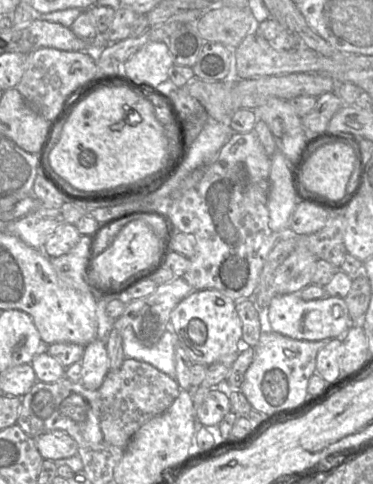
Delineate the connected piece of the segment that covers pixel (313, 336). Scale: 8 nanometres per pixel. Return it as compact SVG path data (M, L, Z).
M297 293L276 295L270 300L267 311L272 331L296 340L319 341L342 337L355 323L344 299L332 296L305 301Z

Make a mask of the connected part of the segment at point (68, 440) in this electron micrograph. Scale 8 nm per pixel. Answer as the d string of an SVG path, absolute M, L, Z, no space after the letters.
M52 430L34 438L43 459L55 461L78 454L77 442L65 431Z

